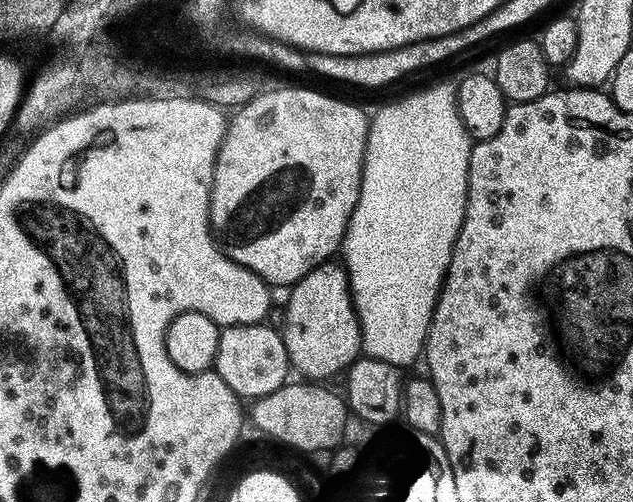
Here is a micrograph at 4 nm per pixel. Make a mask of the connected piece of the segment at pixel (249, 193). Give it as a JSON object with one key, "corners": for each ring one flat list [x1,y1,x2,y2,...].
{"corners":[[270,89,267,93,259,92,233,115,235,117,232,117,226,126,226,134,218,152,218,161,214,164,214,186,210,191,211,224,220,237,222,232,221,240,224,242,226,256,260,275,271,287,277,285,293,287,316,266,327,264,333,258,330,256,333,253,337,254,342,248,342,241,345,239,351,217,355,216,354,208,361,191,362,164,366,158,366,140,370,130,368,113,350,101,341,101,338,97,317,93,314,89]]}

